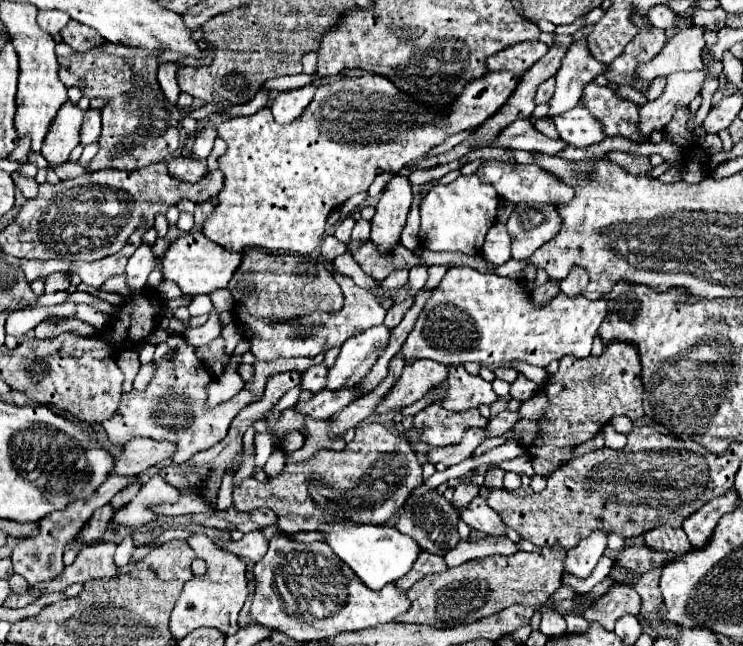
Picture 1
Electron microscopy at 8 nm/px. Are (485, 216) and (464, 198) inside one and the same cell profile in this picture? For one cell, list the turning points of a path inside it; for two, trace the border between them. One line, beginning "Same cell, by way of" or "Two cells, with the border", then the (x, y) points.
Same cell, by way of (474, 208)

